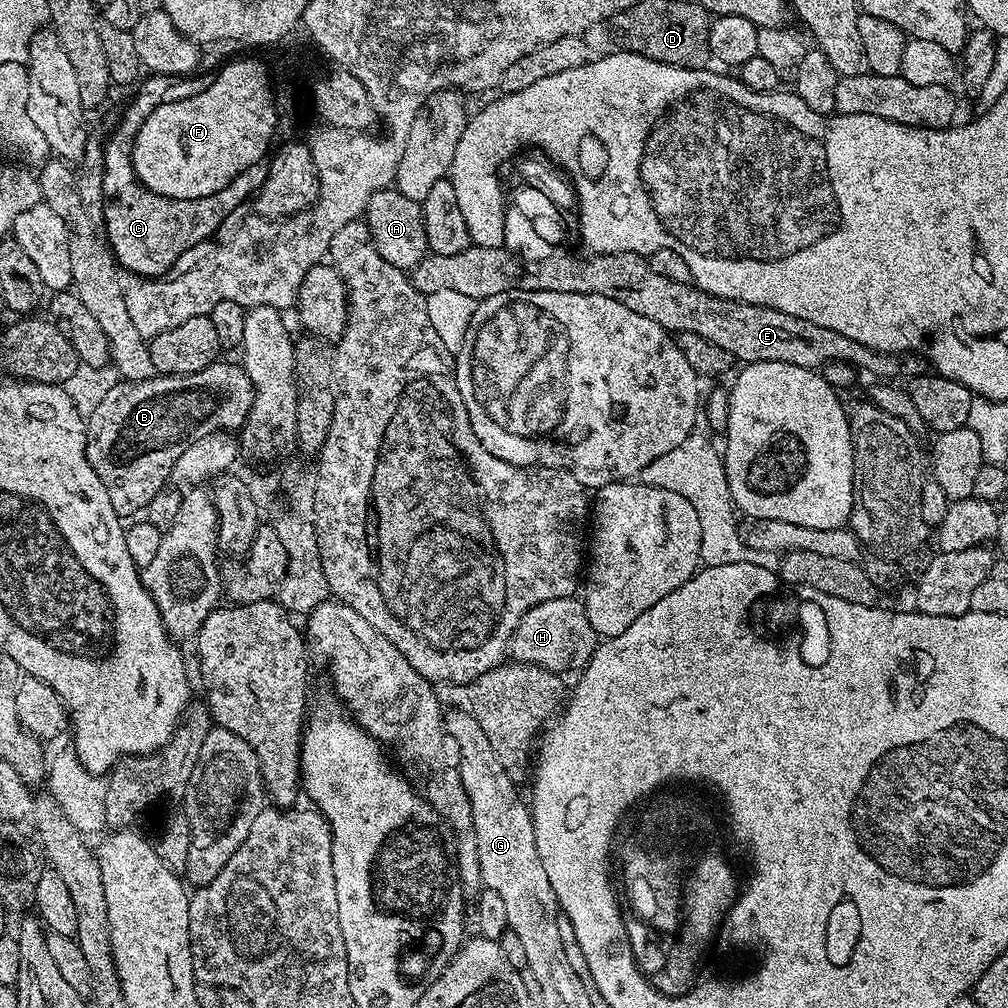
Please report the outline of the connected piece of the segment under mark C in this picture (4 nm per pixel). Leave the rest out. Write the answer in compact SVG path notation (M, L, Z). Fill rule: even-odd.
M117 126L111 129L112 137L108 140L108 145L104 148L104 228L108 231L108 236L106 234L107 243L110 245L113 255L116 257L116 262L121 269L126 270L129 268L132 272L137 272L137 277L140 278L160 278L165 275L171 269L174 262L178 262L178 258L182 258L182 254L186 250L190 250L194 246L203 244L205 242L211 241L212 235L220 228L220 223L225 219L226 221L231 217L234 209L241 207L245 202L244 199L251 197L255 193L258 187L257 177L252 177L252 174L245 174L242 176L236 176L224 187L222 190L218 190L214 194L210 194L206 198L194 198L193 200L168 200L164 196L154 194L149 188L145 188L143 184L140 183L140 179L137 178L135 172L132 171L132 154L130 148L124 145L124 138L122 135L122 130Z

